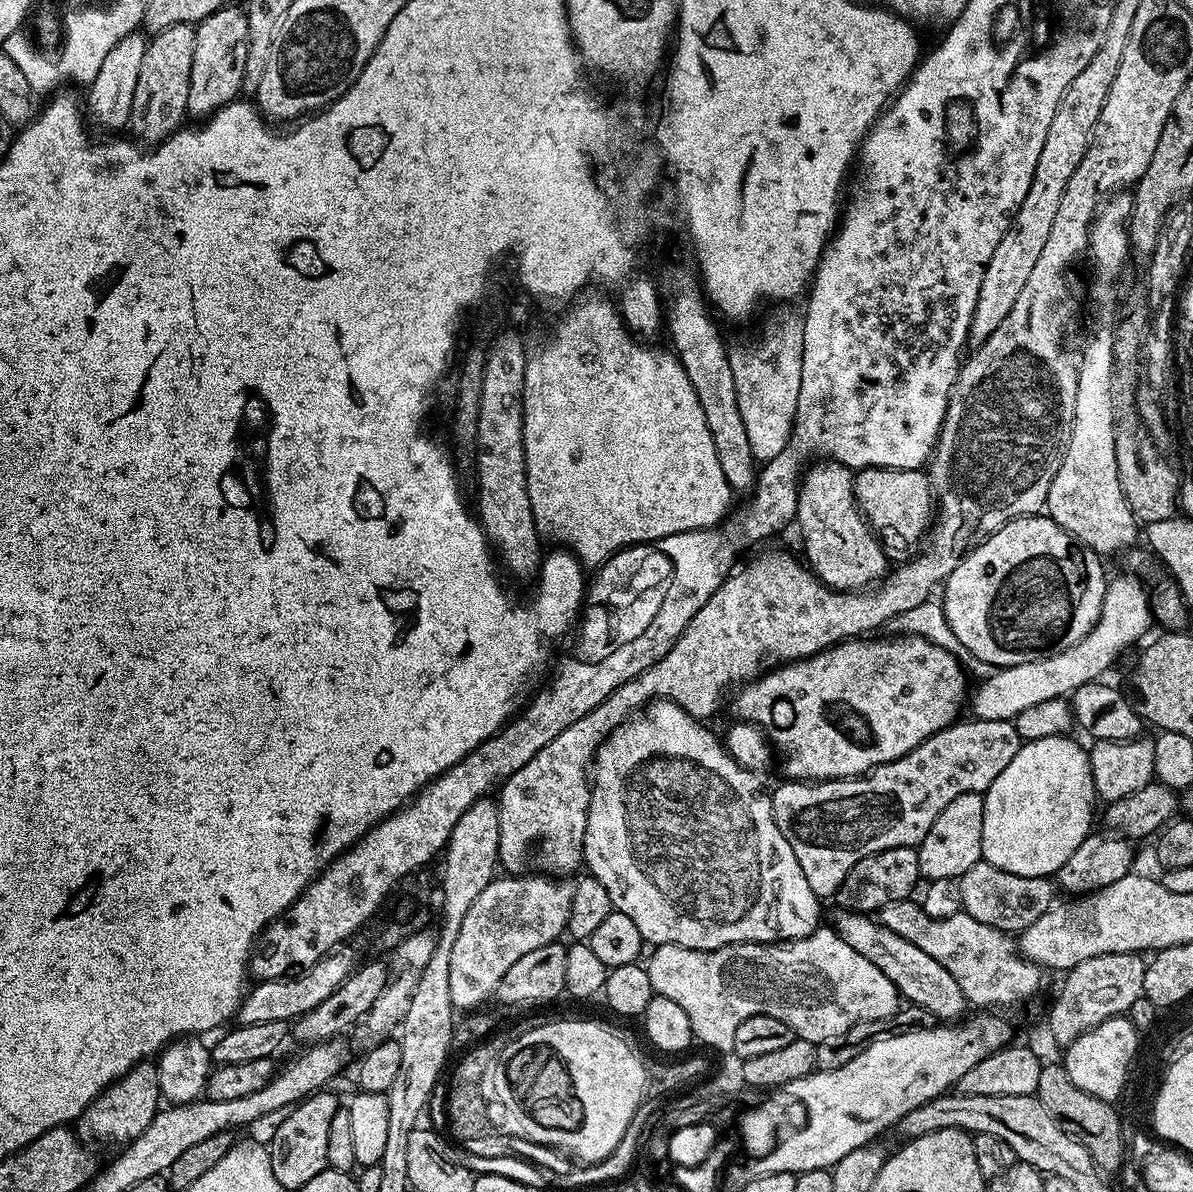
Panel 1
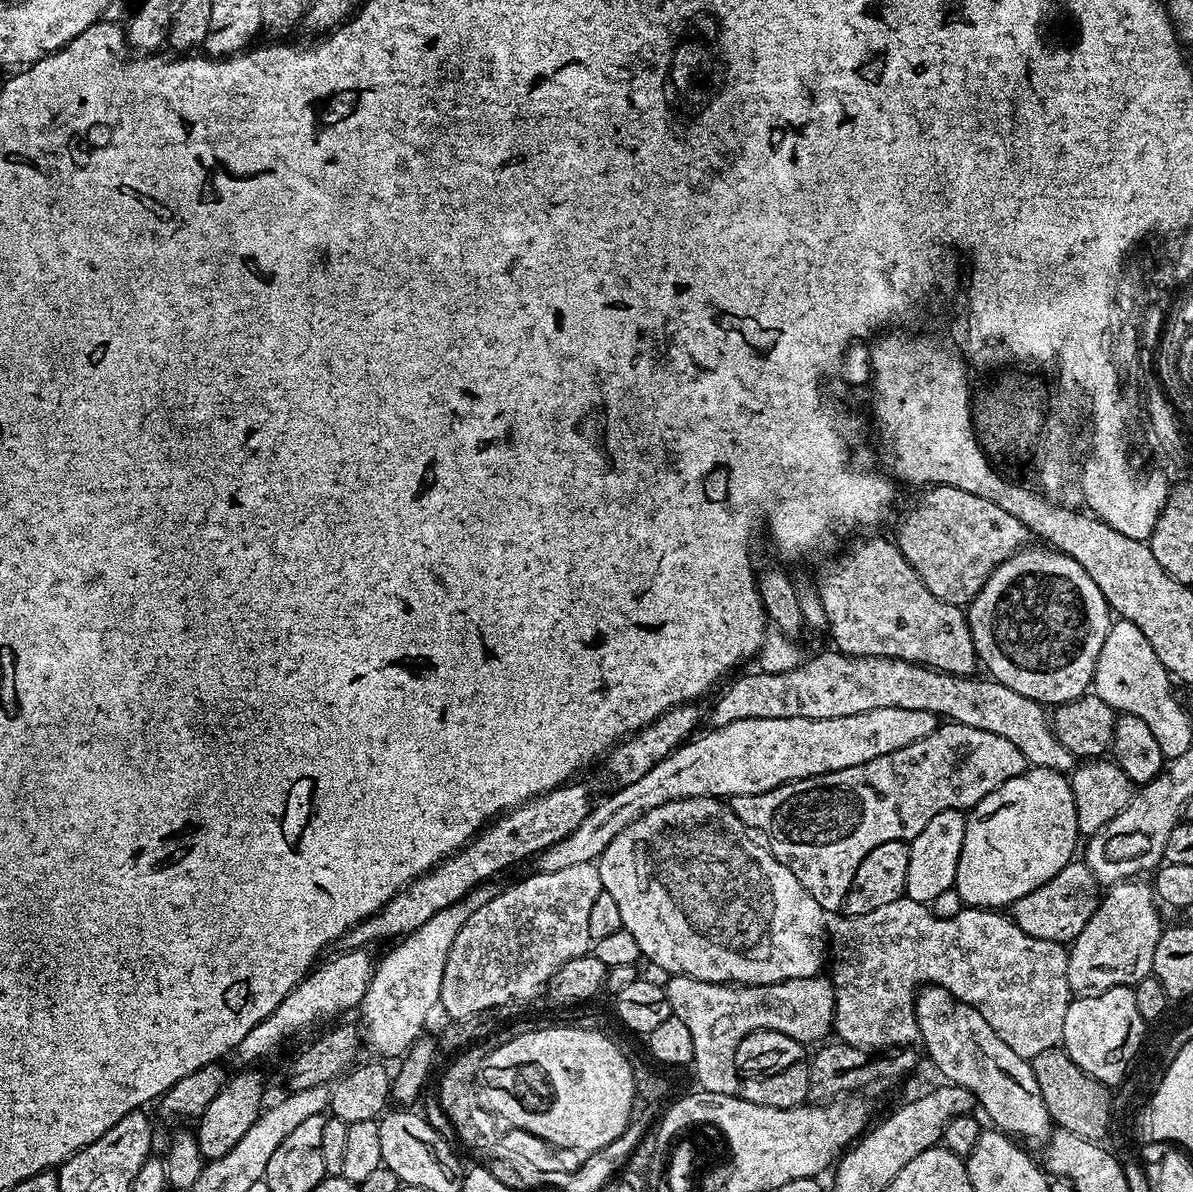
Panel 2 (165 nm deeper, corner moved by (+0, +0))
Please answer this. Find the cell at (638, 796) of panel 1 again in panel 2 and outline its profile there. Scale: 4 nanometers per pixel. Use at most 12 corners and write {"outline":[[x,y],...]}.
{"outline":[[723,799],[668,800],[600,887],[664,974],[825,967],[824,908]]}

